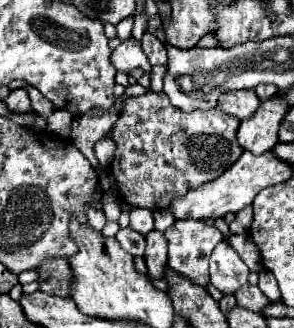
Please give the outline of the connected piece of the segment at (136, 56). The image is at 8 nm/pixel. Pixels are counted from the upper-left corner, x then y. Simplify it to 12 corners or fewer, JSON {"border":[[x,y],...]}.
{"border":[[134,37],[112,51],[110,61],[119,72],[136,67],[150,71],[148,57]]}

